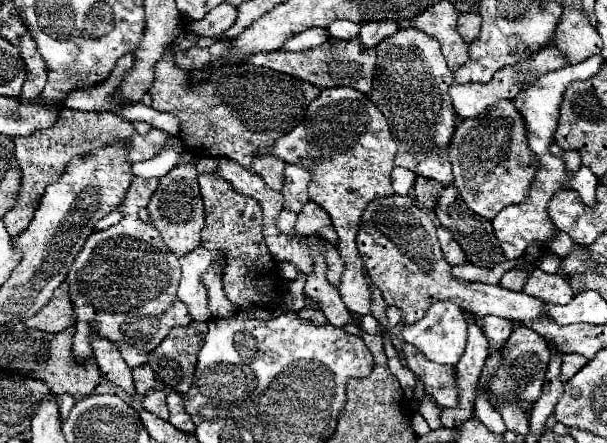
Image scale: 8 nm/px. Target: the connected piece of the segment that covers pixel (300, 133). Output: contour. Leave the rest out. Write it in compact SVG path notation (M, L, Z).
M352 87L322 89L322 93L310 103L304 123L280 137L272 151L262 155L280 157L286 163L304 165L310 171L312 181L308 185L308 195L330 215L340 237L338 251L346 263L342 281L338 285L340 297L348 311L356 315L368 315L370 287L362 275L362 259L360 253L356 253L354 239L364 205L368 205L368 201L374 197L388 197L394 193L390 171L394 167L396 141L390 133L388 121L364 93Z

